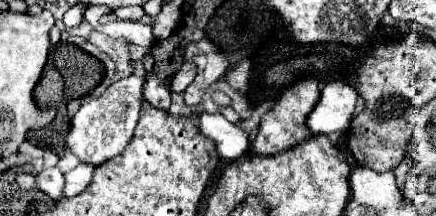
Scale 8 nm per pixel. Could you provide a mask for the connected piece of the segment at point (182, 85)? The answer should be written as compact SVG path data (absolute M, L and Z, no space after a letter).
M191 62L183 64L171 82L171 92L183 92L189 86L189 82L195 78L195 74L197 74L197 68L191 66Z

